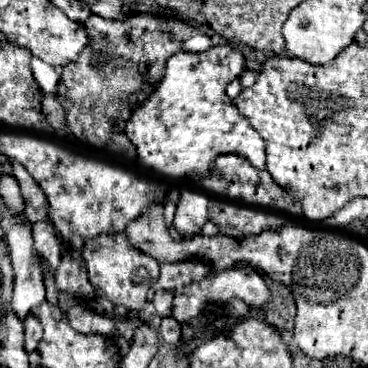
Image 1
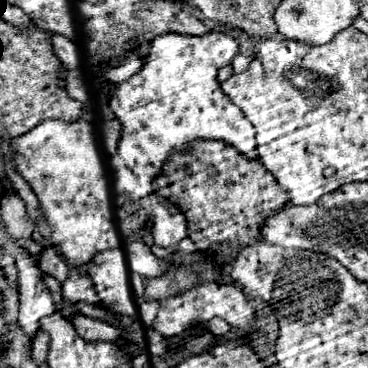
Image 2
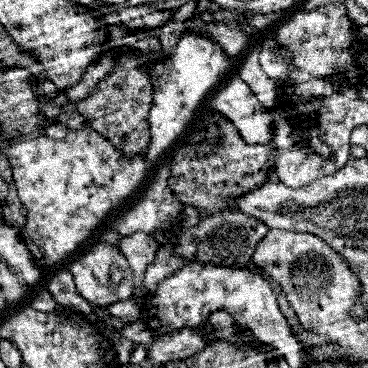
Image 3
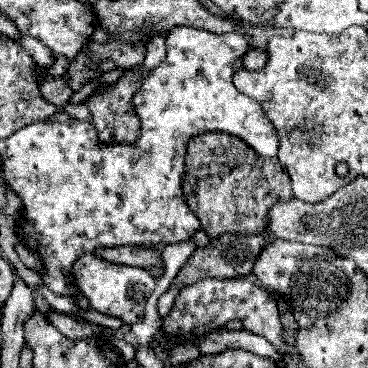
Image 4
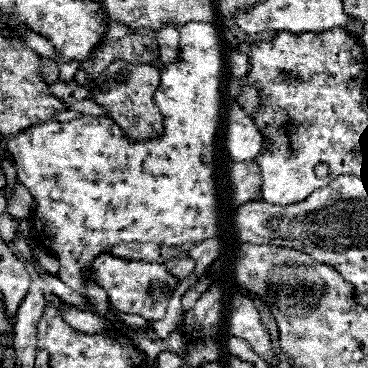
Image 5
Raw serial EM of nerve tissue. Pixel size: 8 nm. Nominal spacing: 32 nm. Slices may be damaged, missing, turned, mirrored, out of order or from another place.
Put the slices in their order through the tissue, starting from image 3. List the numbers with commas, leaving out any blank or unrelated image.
3, 5, 4, 2, 1

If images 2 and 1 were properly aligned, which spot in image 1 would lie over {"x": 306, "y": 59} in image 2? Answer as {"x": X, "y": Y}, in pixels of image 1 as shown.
{"x": 311, "y": 76}

